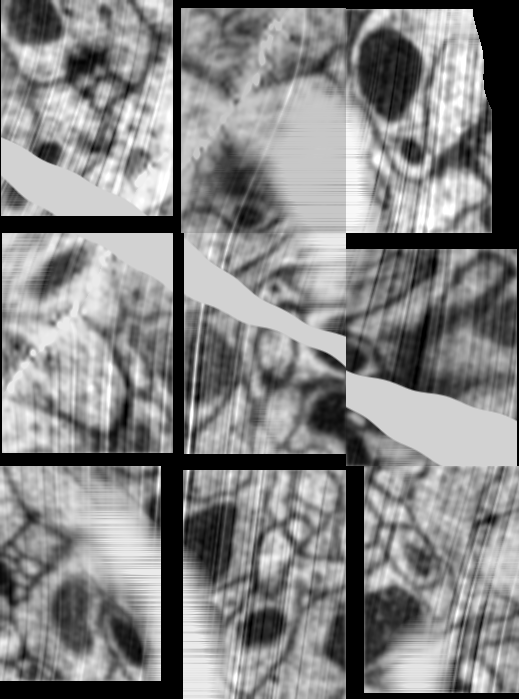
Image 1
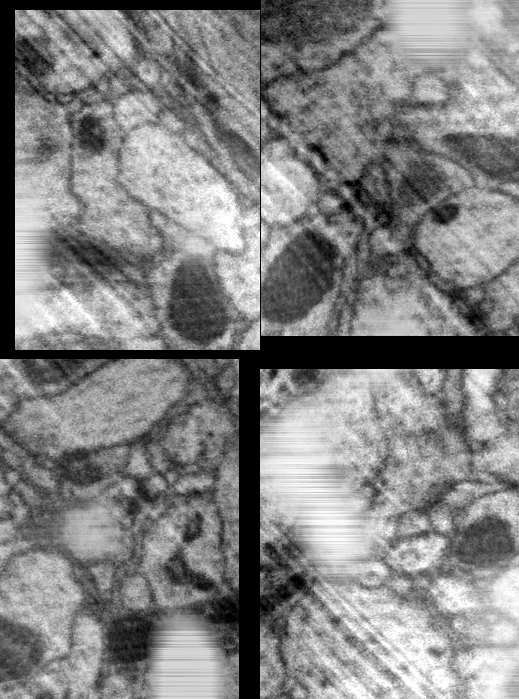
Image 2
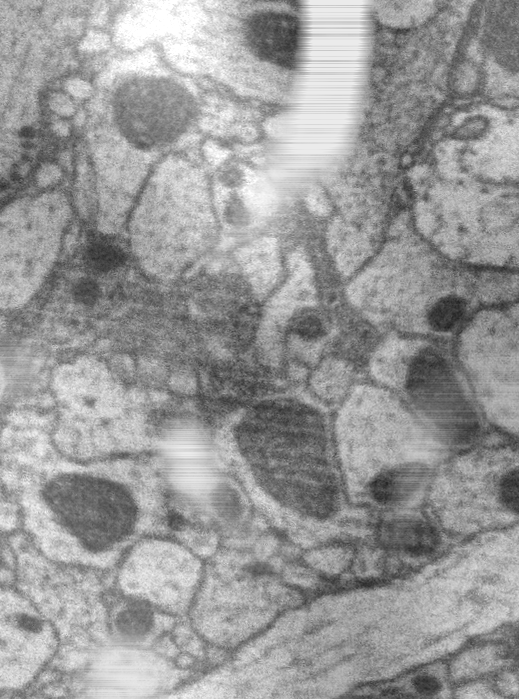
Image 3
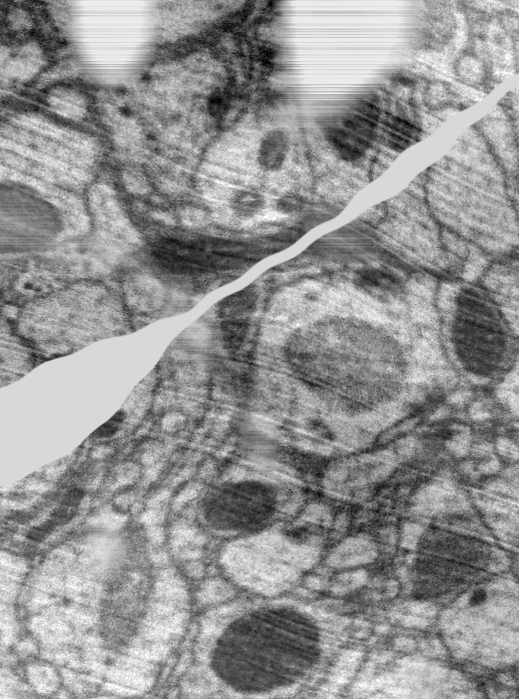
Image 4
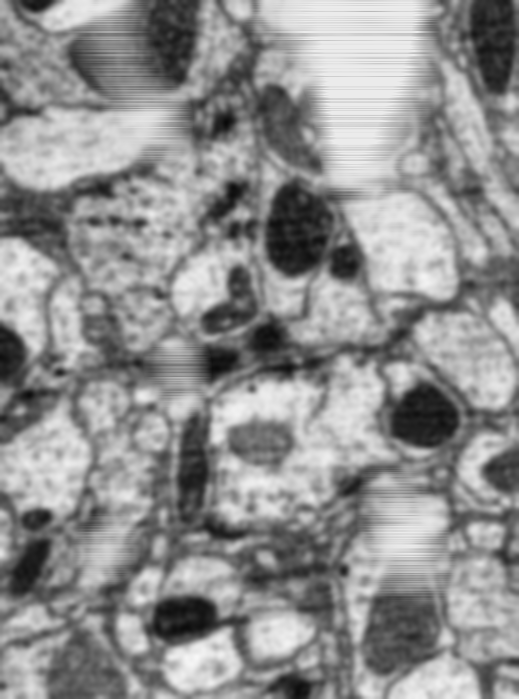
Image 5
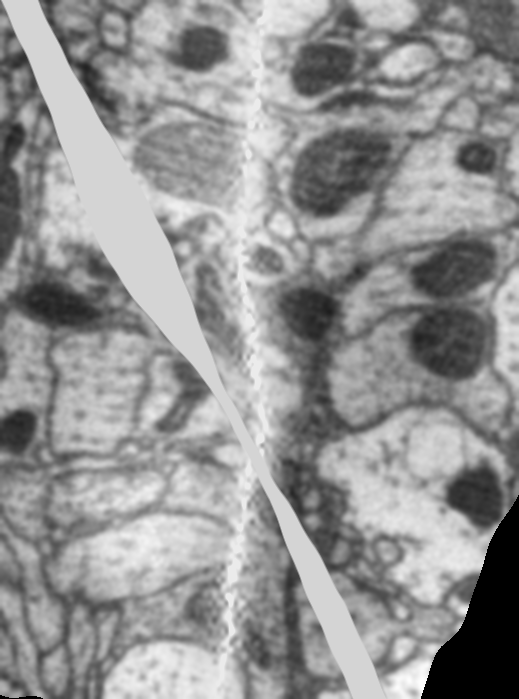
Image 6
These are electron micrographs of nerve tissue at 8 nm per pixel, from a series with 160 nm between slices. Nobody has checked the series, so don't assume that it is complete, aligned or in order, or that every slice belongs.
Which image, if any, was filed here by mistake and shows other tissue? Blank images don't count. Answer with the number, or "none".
1

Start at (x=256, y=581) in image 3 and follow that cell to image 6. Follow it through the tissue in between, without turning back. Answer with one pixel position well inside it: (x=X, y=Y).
(x=380, y=3)

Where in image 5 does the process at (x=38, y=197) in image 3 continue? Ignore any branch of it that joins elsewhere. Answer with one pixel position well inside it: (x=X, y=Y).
(x=409, y=249)

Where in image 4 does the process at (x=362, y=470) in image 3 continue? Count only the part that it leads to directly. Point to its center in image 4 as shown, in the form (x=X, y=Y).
(x=89, y=334)

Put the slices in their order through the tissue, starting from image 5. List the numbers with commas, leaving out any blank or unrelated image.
5, 4, 2, 6, 3

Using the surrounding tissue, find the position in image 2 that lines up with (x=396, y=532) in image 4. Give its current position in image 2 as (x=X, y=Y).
(x=364, y=151)

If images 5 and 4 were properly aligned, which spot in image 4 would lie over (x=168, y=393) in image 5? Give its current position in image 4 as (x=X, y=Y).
(x=193, y=290)

